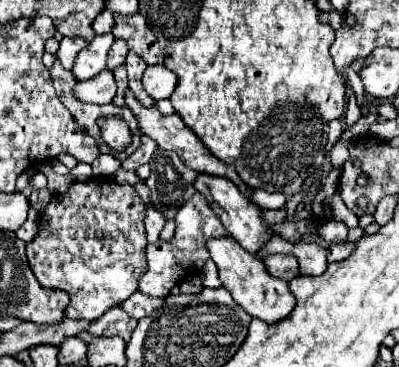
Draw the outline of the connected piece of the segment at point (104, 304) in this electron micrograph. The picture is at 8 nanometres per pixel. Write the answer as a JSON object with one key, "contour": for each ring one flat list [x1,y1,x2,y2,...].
{"contour":[[88,179,84,183,80,181,74,181,66,193,56,193,52,195,52,201,40,211,40,225,38,225,38,233,36,237,26,245,26,257,28,257,28,263,30,263,30,269,34,271,36,279,46,285,46,287,54,287,54,289,64,289,68,295,70,295,70,303,64,311,66,317,70,319,90,319,90,321,96,321,98,317,102,317,110,307,114,305,120,305,122,301,126,301,136,289,138,289,138,281,140,277,146,273,146,255,144,255,144,249,146,249,146,229,144,229,144,203,142,199,134,193,132,185,124,183,124,185,118,185,114,183,112,179]]}

